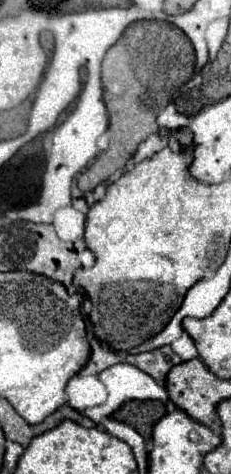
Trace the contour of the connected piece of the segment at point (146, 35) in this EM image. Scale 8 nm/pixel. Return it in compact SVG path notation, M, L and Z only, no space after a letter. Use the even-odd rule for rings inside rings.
M137 21L129 25L121 41L115 43L103 61L103 97L109 109L111 143L87 171L87 177L97 175L103 183L115 169L125 167L127 159L133 157L137 145L151 133L157 133L155 123L159 107L163 109L175 87L187 83L195 71L195 49L189 37L167 21ZM107 155L107 157L105 157Z

